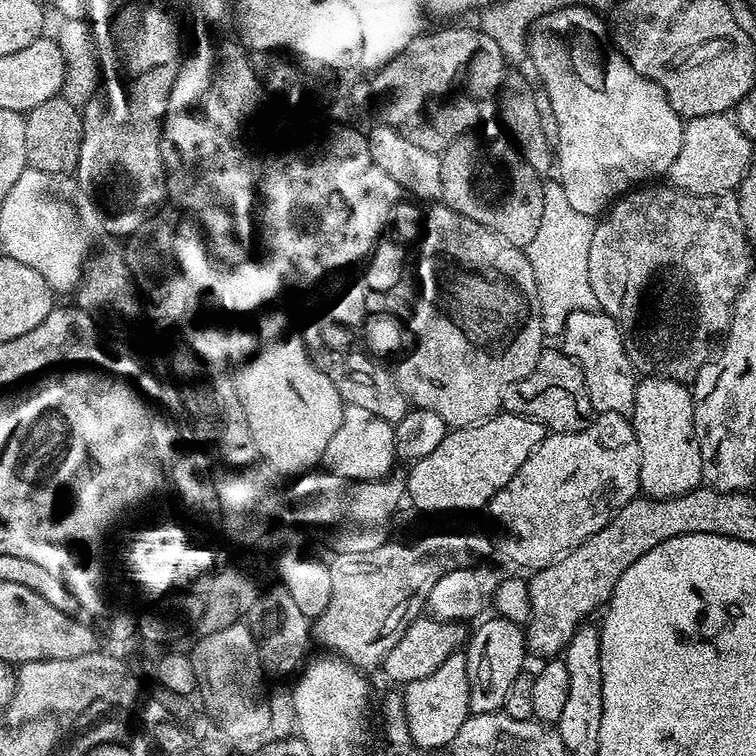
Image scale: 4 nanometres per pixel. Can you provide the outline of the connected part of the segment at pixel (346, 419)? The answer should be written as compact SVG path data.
M345 404L342 426L338 426L334 438L330 438L322 464L327 471L348 480L381 481L392 476L392 467L398 464L394 425L378 418L378 414L370 414L363 406Z

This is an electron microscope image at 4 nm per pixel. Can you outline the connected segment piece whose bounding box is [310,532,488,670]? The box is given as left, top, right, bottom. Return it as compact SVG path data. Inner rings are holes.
M436 532L425 540L415 542L387 542L370 550L369 553L337 552L328 564L330 570L330 606L317 620L311 621L310 636L321 644L321 649L341 656L358 669L379 669L384 656L394 650L398 638L406 634L406 630L414 621L420 619L425 611L430 590L434 590L434 582L442 578L442 574L450 574L456 568L466 568L477 563L479 556L488 552L488 540L480 532Z

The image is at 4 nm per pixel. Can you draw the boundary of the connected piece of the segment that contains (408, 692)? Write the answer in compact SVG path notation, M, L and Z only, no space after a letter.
M459 651L446 658L446 662L442 662L434 674L426 674L426 678L403 685L402 695L413 744L425 750L447 749L458 730L462 730L462 722L466 722L470 715L470 678L466 674L464 652Z

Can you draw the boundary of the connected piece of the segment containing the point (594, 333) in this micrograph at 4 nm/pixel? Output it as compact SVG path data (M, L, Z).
M599 310L590 312L575 312L570 314L566 320L566 326L562 333L562 351L569 356L586 378L586 390L590 394L590 402L597 413L613 412L619 416L631 417L634 406L636 405L636 385L638 383L638 373L632 367L628 351L624 345L624 335L620 333L620 328L614 318L610 318L606 313Z

